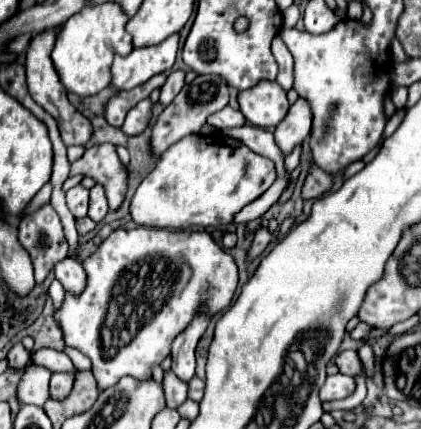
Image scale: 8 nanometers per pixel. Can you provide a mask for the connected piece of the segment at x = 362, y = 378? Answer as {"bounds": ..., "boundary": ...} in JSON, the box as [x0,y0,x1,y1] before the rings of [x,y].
{"bounds":[322,364,367,411],"boundary":[[[363,364],[362,375],[355,377],[355,381],[356,389],[348,399],[334,400],[330,401],[330,403],[324,403],[324,405],[322,405],[324,411],[334,411],[334,409],[346,409],[346,411],[350,411],[350,409],[356,409],[358,405],[361,405],[367,394],[365,367]]]}

